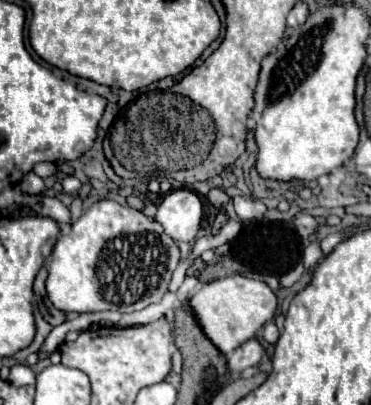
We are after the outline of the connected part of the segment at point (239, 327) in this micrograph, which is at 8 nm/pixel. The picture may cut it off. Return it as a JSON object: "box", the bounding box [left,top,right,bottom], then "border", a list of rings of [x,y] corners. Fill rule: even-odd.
{"box":[186,275,278,357],"border":[[[230,275],[204,283],[192,297],[186,299],[186,307],[192,317],[196,317],[200,329],[204,329],[204,337],[208,337],[220,353],[230,357],[236,347],[252,339],[268,321],[274,319],[278,301],[266,283],[242,275]]]}

